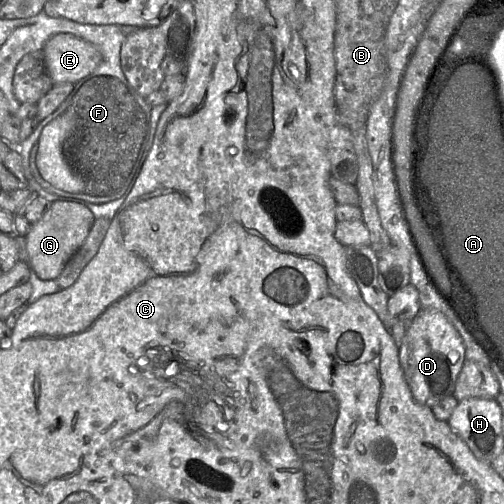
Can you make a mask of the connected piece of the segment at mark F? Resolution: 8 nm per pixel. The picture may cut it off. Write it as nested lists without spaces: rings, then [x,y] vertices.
[[[93,72],[74,84],[70,94],[70,104],[65,114],[71,114],[74,127],[63,143],[63,155],[74,173],[86,186],[83,193],[73,193],[70,198],[79,198],[92,204],[103,204],[126,195],[132,189],[141,168],[148,156],[150,139],[151,108],[146,99],[140,96],[129,82],[121,84],[108,76],[93,75]]]

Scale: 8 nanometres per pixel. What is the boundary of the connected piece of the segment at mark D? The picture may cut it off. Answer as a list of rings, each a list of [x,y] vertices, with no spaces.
[[[420,310],[411,321],[399,347],[399,361],[413,398],[431,408],[443,398],[453,395],[465,363],[465,347],[457,330],[442,313]]]

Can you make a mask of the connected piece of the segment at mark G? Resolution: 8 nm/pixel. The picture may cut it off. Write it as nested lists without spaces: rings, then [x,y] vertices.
[[[55,201],[50,210],[36,223],[26,235],[28,264],[41,280],[55,280],[66,263],[85,241],[94,223],[93,213],[82,204],[68,201]]]

